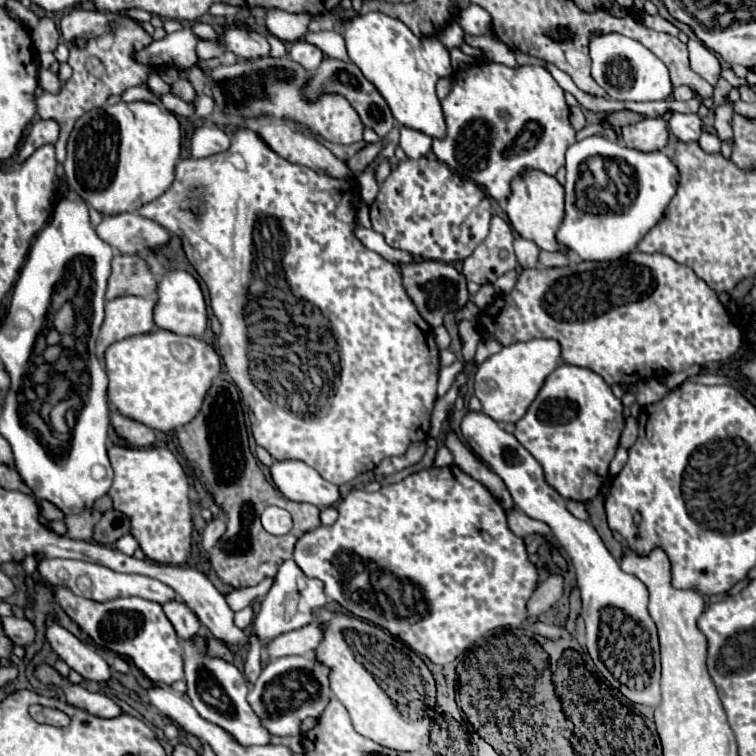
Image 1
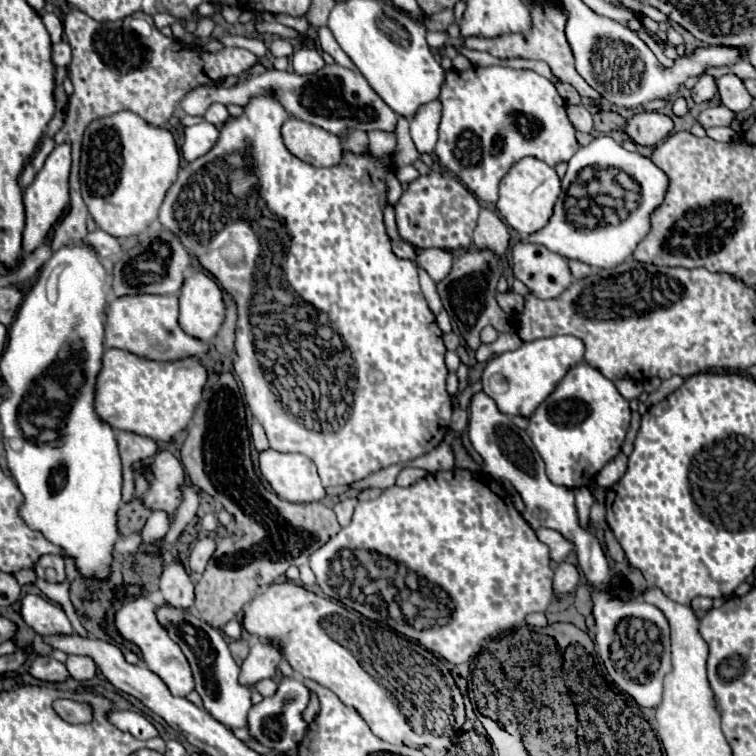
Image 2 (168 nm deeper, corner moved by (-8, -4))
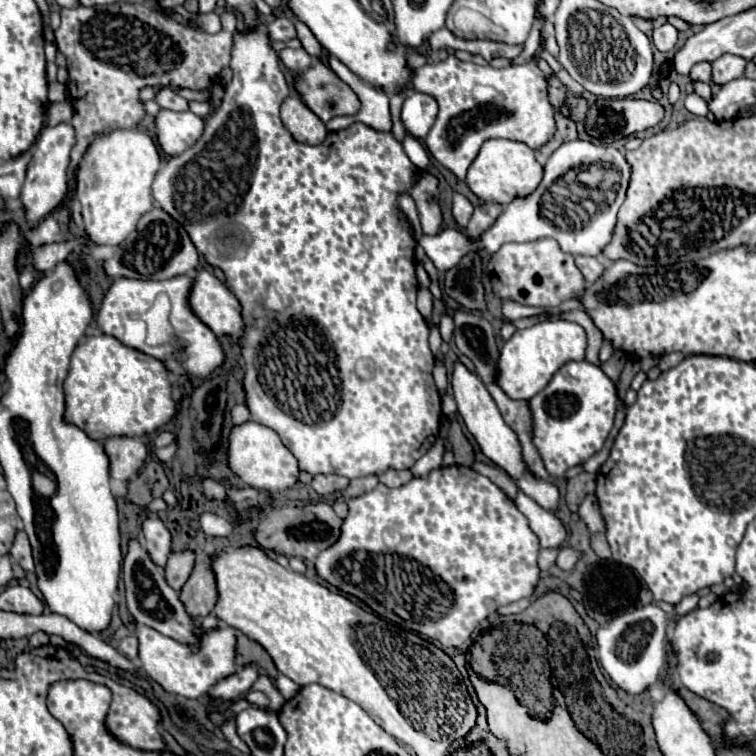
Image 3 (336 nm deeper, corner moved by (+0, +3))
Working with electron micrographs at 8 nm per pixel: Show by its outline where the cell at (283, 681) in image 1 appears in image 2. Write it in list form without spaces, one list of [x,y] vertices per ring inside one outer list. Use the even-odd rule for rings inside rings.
[[[282,678],[278,692],[272,698],[264,698],[260,704],[252,706],[248,712],[248,732],[250,736],[266,748],[274,748],[286,754],[298,746],[304,738],[308,724],[302,720],[302,710],[308,706],[310,690],[298,678]]]

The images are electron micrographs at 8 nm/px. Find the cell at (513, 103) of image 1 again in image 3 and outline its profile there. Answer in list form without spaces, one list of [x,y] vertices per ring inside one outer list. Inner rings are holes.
[[[450,55],[446,61],[420,67],[414,73],[412,87],[418,93],[432,95],[440,107],[436,123],[424,139],[432,157],[464,181],[470,165],[488,139],[514,139],[532,149],[546,145],[556,133],[556,119],[544,77],[536,61],[496,69],[458,61]]]

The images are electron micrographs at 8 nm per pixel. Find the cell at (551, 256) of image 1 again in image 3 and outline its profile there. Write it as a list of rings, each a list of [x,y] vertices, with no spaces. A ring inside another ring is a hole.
[[[578,255],[574,257],[576,261],[576,267],[580,269],[580,273],[584,275],[584,279],[590,283],[590,281],[596,281],[600,275],[602,275],[602,269],[606,267],[604,261],[596,259],[596,257],[584,257],[584,255]]]

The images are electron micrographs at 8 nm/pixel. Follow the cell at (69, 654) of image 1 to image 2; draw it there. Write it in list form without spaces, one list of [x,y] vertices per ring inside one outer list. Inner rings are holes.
[[[24,596],[20,600],[20,614],[36,634],[72,634],[72,624],[64,610],[42,596]]]

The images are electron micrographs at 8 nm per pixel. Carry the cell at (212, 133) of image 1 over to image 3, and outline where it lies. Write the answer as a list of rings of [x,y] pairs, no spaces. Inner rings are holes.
[[[162,109],[156,115],[156,127],[158,127],[160,149],[168,155],[178,155],[190,149],[190,145],[198,141],[204,129],[204,119],[200,119],[192,111],[174,113]]]

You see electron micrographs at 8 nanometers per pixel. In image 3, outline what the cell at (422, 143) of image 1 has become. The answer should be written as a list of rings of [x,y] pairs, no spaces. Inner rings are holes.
[[[412,93],[404,99],[402,105],[402,123],[406,131],[416,137],[424,139],[438,115],[438,105],[430,95],[424,93]]]

